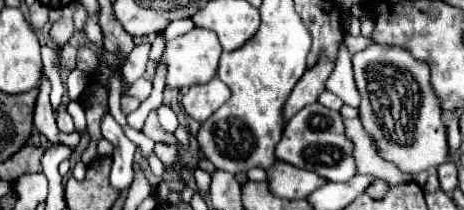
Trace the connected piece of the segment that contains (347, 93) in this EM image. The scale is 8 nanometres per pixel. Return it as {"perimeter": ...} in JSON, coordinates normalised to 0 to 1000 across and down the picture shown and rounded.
{"perimeter":[[[741,210],[733,219],[728,286],[724,286],[724,314],[720,314],[716,352],[711,352],[711,381],[703,381],[703,429],[733,457],[737,486],[772,514],[776,448],[772,448],[763,371],[759,371],[759,295],[754,295],[754,257],[750,257]]]}

